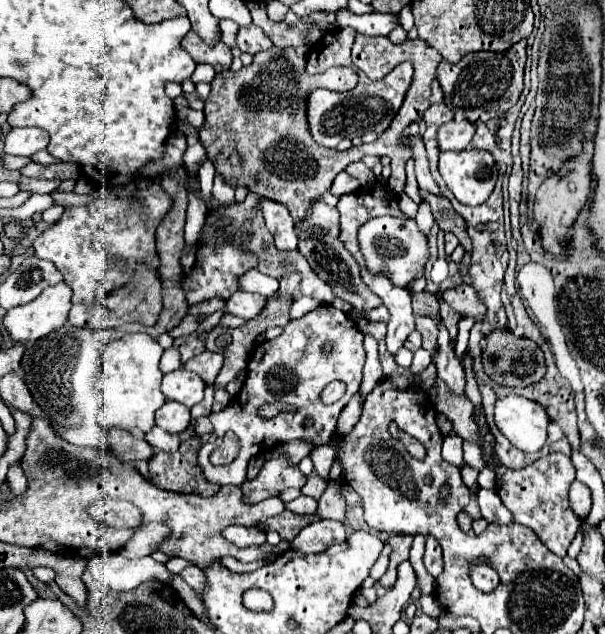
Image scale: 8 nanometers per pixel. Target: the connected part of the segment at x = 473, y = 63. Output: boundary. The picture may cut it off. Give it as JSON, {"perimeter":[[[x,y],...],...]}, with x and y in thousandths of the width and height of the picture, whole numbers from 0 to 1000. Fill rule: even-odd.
{"perimeter":[[[869,63],[853,66],[836,82],[783,82],[770,85],[757,101],[731,98],[724,104],[724,129],[734,145],[734,164],[747,177],[764,174],[780,196],[797,196],[836,180],[856,161],[866,139],[866,98]]]}

